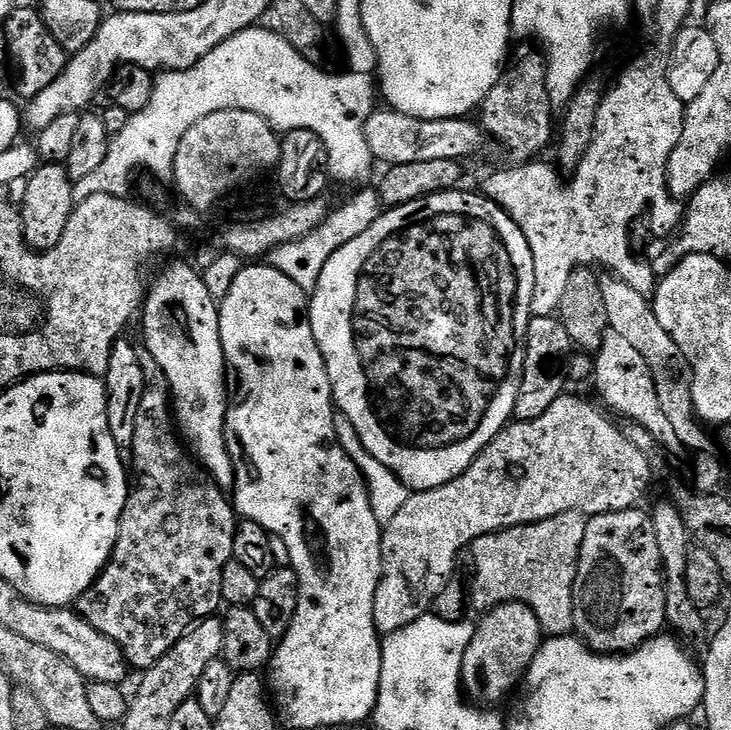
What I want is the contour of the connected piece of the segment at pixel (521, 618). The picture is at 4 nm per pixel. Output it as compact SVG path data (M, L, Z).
M499 604L496 608L489 608L479 617L480 625L475 625L470 646L466 646L466 654L462 658L460 683L466 689L467 695L480 706L496 706L496 703L523 681L524 674L532 665L532 660L538 654L542 643L542 629L538 618L525 604Z

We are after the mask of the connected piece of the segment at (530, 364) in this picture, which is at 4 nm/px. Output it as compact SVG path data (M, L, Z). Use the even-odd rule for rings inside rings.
M533 316L526 330L524 339L524 369L520 379L518 398L514 402L513 417L517 421L542 418L550 406L562 395L565 395L564 371L568 368L568 351L574 345L566 326L555 316Z

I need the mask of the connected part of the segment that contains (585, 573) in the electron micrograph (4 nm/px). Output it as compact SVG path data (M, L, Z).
M643 507L627 508L621 512L607 512L601 516L593 516L588 520L586 526L586 538L582 538L582 550L578 558L578 570L574 578L572 587L572 622L575 635L579 636L593 652L601 654L623 654L633 652L635 648L640 648L647 640L653 636L661 635L666 628L666 596L664 594L664 571L662 570L662 558L658 554L658 538L654 538L654 526L652 517L647 511L643 512Z

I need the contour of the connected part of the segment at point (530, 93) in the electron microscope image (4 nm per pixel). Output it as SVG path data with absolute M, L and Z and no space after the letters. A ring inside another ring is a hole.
M539 51L524 52L516 60L516 68L509 67L501 76L500 81L494 84L486 93L482 107L479 109L479 123L489 137L496 137L498 143L513 156L516 162L532 162L548 143L554 140L554 105L548 97L546 78L548 77L548 65L544 63L544 57Z

